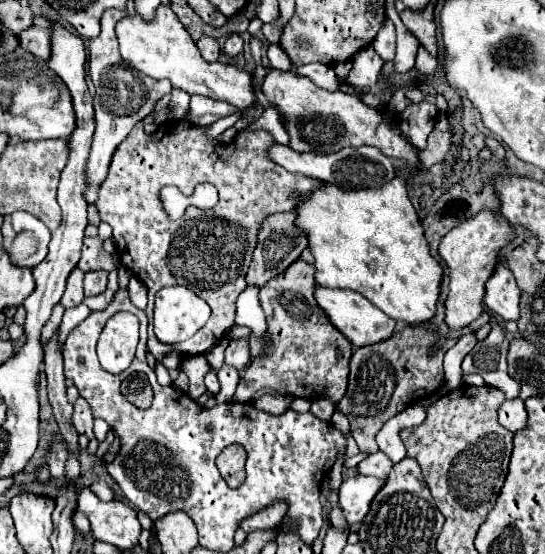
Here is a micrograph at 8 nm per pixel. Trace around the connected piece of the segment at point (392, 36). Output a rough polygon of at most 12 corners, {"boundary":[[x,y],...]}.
{"boundary":[[385,22],[373,48],[381,58],[393,61],[396,33],[393,22]]}

